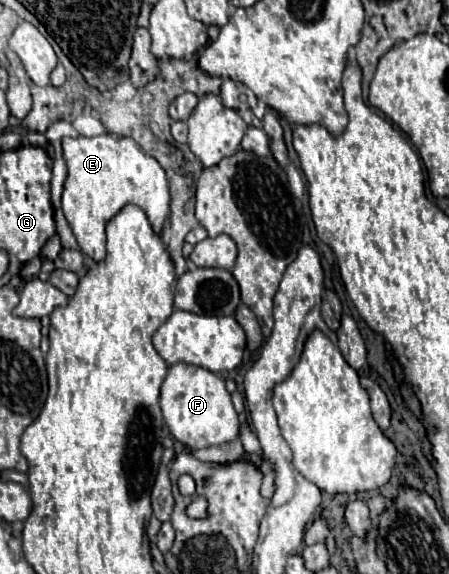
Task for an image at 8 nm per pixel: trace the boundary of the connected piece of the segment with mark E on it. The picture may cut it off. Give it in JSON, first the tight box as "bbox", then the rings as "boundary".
{"bbox":[62,134,172,262],"boundary":[[[100,134],[94,138],[84,138],[84,136],[64,138],[62,148],[64,148],[66,168],[68,168],[68,176],[66,176],[64,192],[62,192],[62,210],[64,210],[64,216],[78,240],[80,250],[88,258],[92,258],[94,262],[102,262],[106,258],[106,224],[126,204],[136,204],[138,208],[142,208],[156,234],[160,234],[164,230],[164,224],[170,218],[170,200],[172,200],[166,172],[152,156],[144,154],[132,138],[114,138],[112,134]]]}

